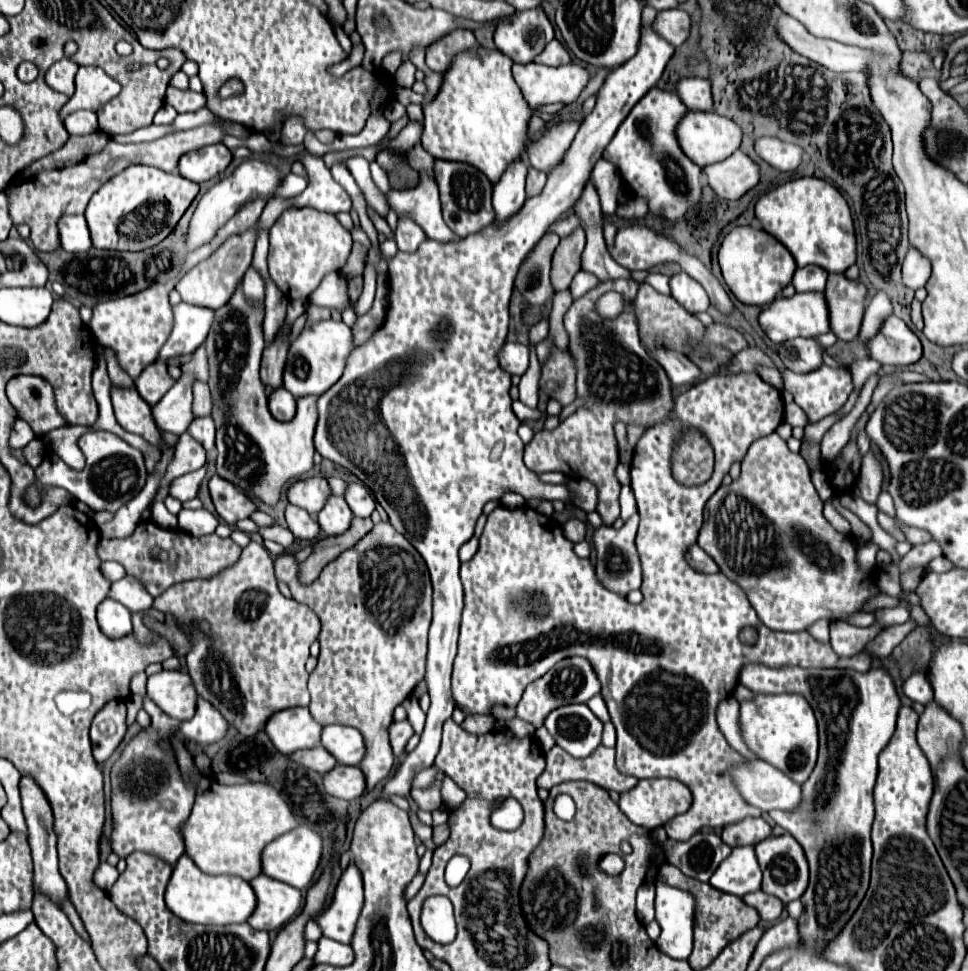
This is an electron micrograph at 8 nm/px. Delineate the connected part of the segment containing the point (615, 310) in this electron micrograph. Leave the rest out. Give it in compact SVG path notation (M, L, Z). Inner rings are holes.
M606 292L606 294L602 294L598 298L596 312L602 318L608 318L608 320L618 318L624 312L624 296L620 296L618 292Z

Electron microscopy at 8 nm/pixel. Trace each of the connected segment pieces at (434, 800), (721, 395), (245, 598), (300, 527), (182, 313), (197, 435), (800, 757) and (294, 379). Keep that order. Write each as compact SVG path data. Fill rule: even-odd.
M438 772L438 780L434 782L434 788L428 790L412 790L412 798L416 800L416 804L420 806L420 810L436 810L438 806L442 805L442 798L440 792L440 780L442 780L442 772Z
M740 372L730 376L714 376L678 394L670 418L640 436L632 460L632 492L640 514L636 546L644 570L644 600L638 606L632 606L626 598L602 588L594 576L594 566L590 560L582 560L574 554L574 544L564 538L560 524L530 506L516 510L508 510L506 506L494 508L488 514L484 532L480 536L480 548L478 538L470 538L458 552L460 562L462 556L474 558L460 566L464 610L460 620L458 654L452 670L454 702L468 714L488 714L492 704L516 708L526 686L544 676L556 662L568 656L588 658L602 682L602 696L608 704L610 720L618 732L616 768L622 774L636 776L638 780L662 776L676 778L684 782L694 796L690 810L664 826L668 838L672 840L688 840L704 826L722 828L746 816L762 814L762 810L750 806L740 796L736 784L732 782L730 766L736 766L746 758L728 746L716 724L716 708L724 698L732 696L746 664L764 664L768 668L854 668L858 672L866 672L874 660L868 650L862 650L850 658L842 658L832 650L830 644L812 638L808 632L774 632L766 628L756 618L746 592L736 582L724 574L700 574L686 562L688 548L698 542L706 500L718 490L732 462L742 460L754 440L764 438L778 428L782 414L782 394L770 384L762 382L758 374ZM690 426L702 430L716 452L714 474L700 486L682 486L674 482L670 472L670 452L674 440ZM748 624L758 626L758 642L754 646L744 646L738 640L740 630Z
M250 542L242 550L242 556L234 568L228 568L226 572L210 580L174 584L162 596L154 598L152 610L162 612L164 616L170 614L176 620L178 628L190 636L192 646L186 654L186 668L198 696L202 696L216 710L220 710L220 714L226 716L228 724L234 726L240 734L256 734L274 712L310 704L310 694L306 688L308 672L304 664L310 656L310 644L320 632L320 620L304 604L288 600L280 594L274 578L274 564L264 546ZM204 620L210 624L210 636L202 632L200 624Z
M292 504L286 506L286 522L290 532L300 540L314 540L320 534L318 522L298 506L292 506Z
M186 302L172 306L174 328L166 344L158 352L158 360L168 360L174 356L192 354L208 336L208 330L214 322L214 310L198 308Z
M210 416L196 418L194 424L190 424L190 428L188 428L188 434L194 440L198 440L206 448L206 452L210 452L214 448L214 432L216 432L216 428L214 428L214 422Z
M756 694L754 700L740 704L740 724L744 742L764 762L782 770L794 782L804 784L814 770L818 756L818 726L810 704L798 694Z
M322 320L314 322L312 326L304 326L288 350L284 366L284 388L290 390L296 398L308 394L324 394L342 376L344 360L348 352L352 352L352 348L352 332L344 322Z

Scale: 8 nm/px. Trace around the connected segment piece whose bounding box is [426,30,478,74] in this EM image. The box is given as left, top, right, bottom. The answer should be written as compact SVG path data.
M452 30L426 48L426 66L444 74L450 68L454 54L472 46L478 46L478 42L470 30Z

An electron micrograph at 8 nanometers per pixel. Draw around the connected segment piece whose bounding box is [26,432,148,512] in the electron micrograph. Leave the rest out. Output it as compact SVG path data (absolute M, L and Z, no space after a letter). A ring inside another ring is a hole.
M86 432L78 438L78 446L86 456L86 468L76 472L68 468L60 456L56 456L52 450L44 452L42 464L36 468L36 480L38 484L26 492L26 500L30 504L38 504L40 492L44 486L58 486L72 494L72 498L84 502L94 512L106 510L116 512L122 504L132 500L146 484L146 468L144 468L144 456L140 450L132 448L128 442L124 442L120 436L112 432Z

